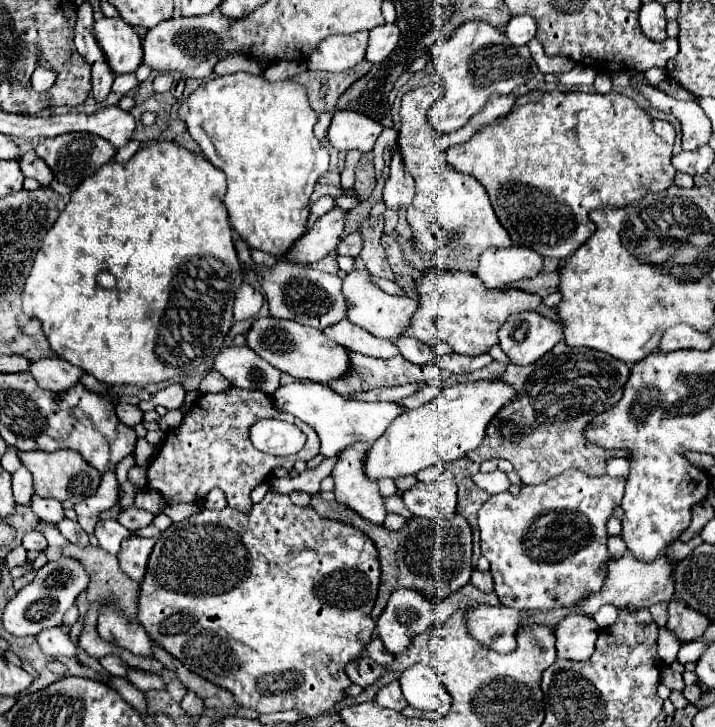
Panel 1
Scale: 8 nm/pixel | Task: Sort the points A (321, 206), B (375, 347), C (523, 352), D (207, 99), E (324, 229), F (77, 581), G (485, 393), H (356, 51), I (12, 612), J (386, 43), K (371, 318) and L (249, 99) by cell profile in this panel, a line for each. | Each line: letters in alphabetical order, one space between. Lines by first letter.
A
B
C
D L
E
F I
G
H
J
K

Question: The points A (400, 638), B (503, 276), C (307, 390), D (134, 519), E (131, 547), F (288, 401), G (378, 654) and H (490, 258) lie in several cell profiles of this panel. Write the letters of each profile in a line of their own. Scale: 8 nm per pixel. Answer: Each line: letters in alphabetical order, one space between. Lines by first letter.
A
B H
C F
D
E
G

